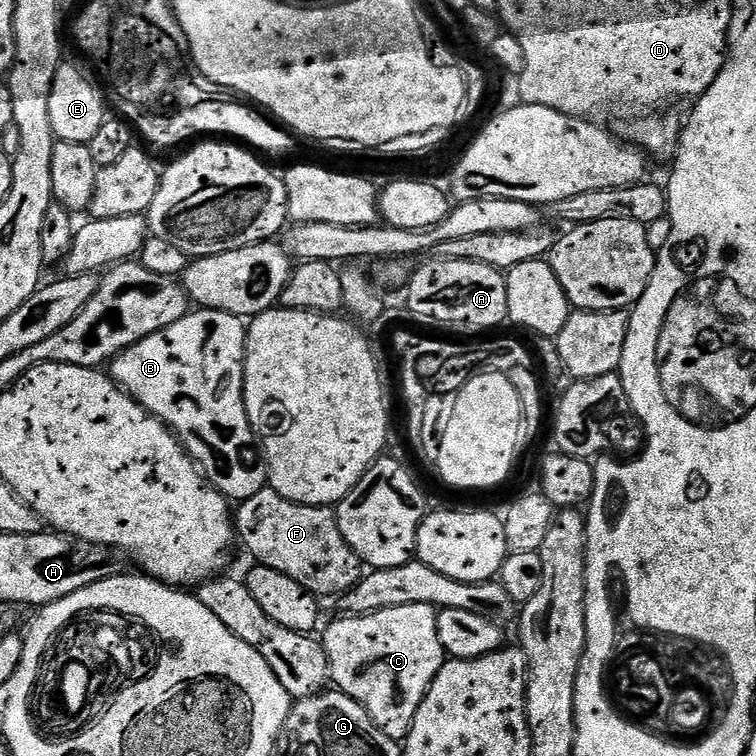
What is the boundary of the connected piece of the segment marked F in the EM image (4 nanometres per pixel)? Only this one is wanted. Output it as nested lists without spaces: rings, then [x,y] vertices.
[[[266,486],[258,494],[239,501],[234,512],[234,532],[248,547],[256,564],[265,564],[286,578],[294,578],[298,586],[318,598],[339,598],[360,581],[362,561],[359,554],[342,538],[342,530],[331,507],[299,504],[282,498]]]

